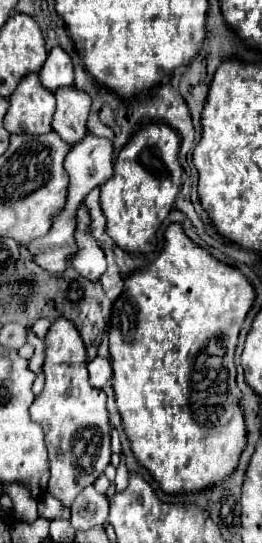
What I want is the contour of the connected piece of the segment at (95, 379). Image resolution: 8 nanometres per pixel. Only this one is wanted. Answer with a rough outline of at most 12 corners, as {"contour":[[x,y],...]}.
{"contour":[[104,357],[90,361],[90,385],[102,389],[112,381],[112,365]]}

